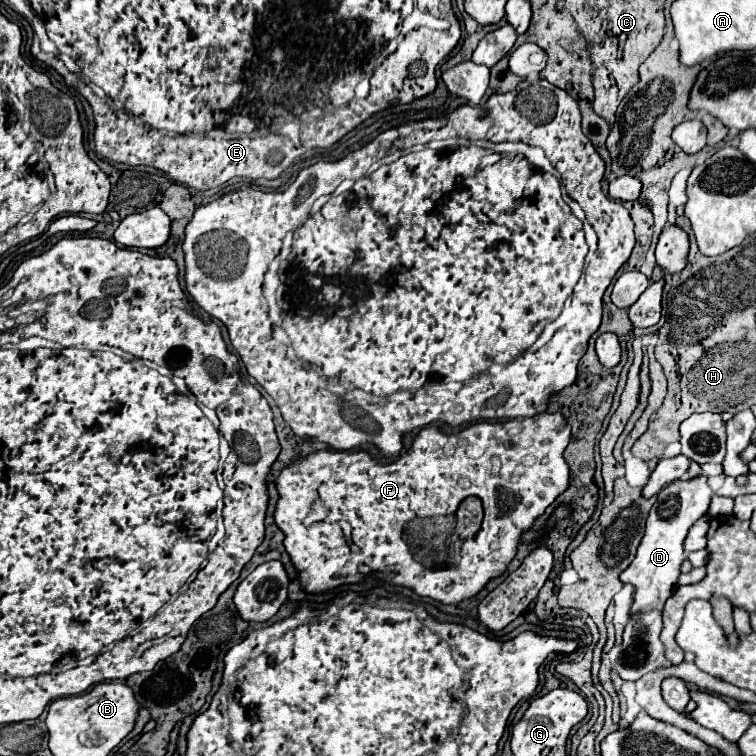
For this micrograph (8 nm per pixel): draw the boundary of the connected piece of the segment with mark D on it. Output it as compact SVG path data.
M704 474L690 480L674 480L658 492L656 504L648 514L644 536L636 550L636 556L632 564L620 574L620 580L624 584L632 584L636 590L634 604L632 604L634 614L648 612L652 608L658 608L658 610L664 608L664 602L668 600L668 596L672 596L674 586L678 586L680 564L684 560L682 542L690 526L702 516L709 515L710 500L712 500L712 488L708 486L708 478Z

